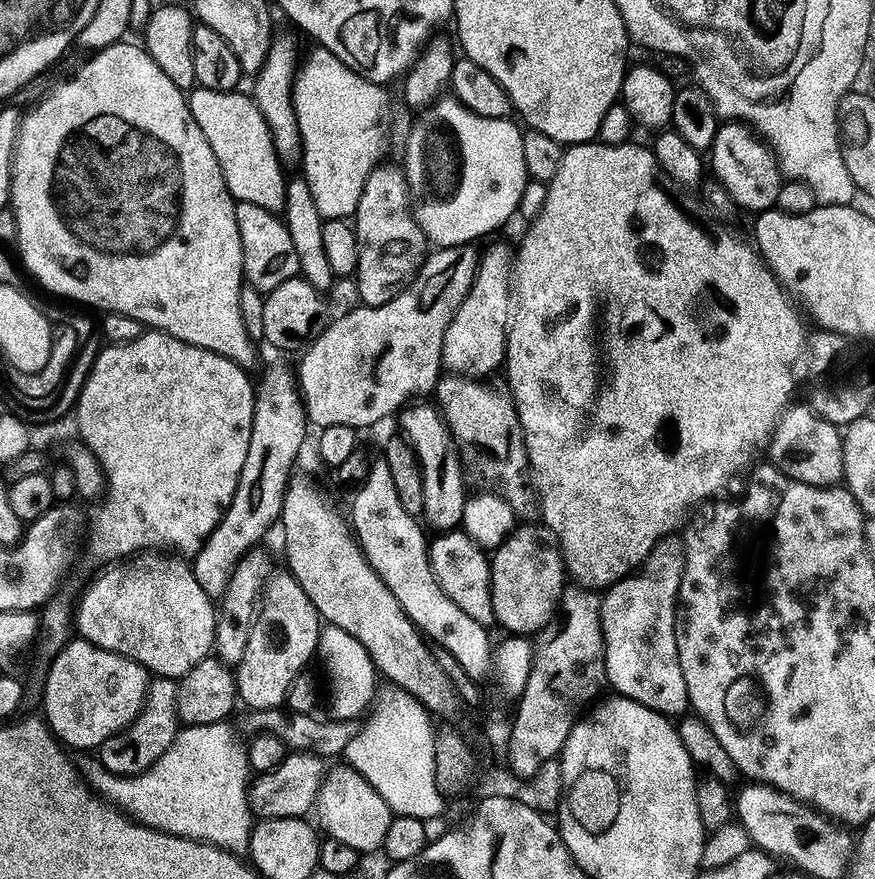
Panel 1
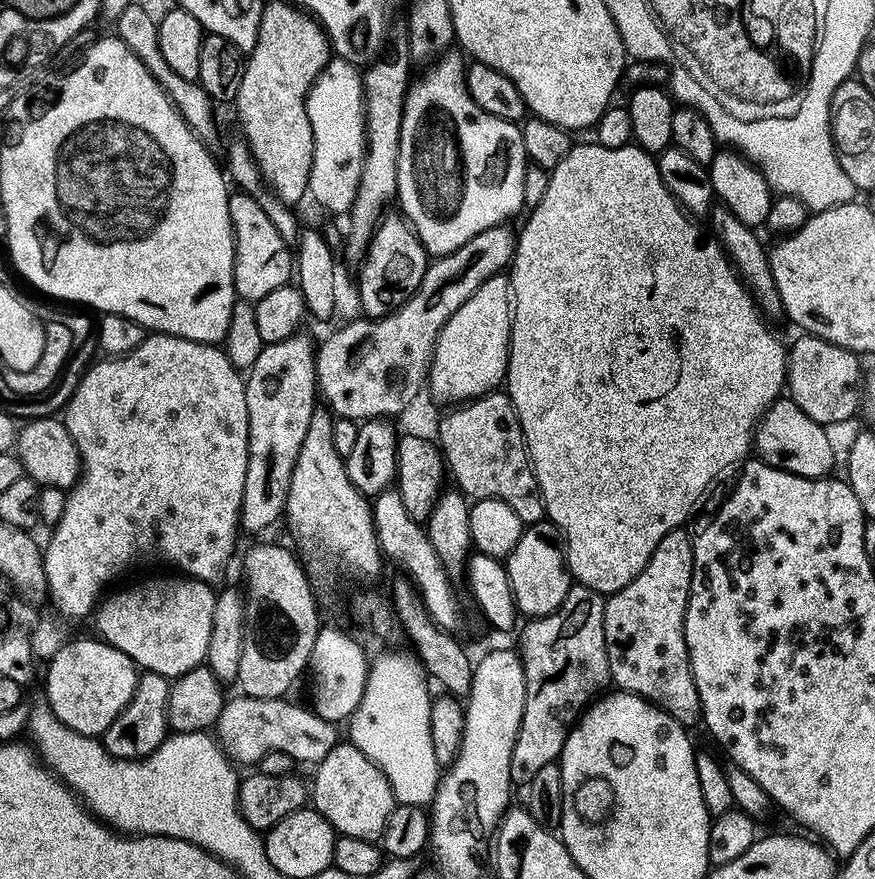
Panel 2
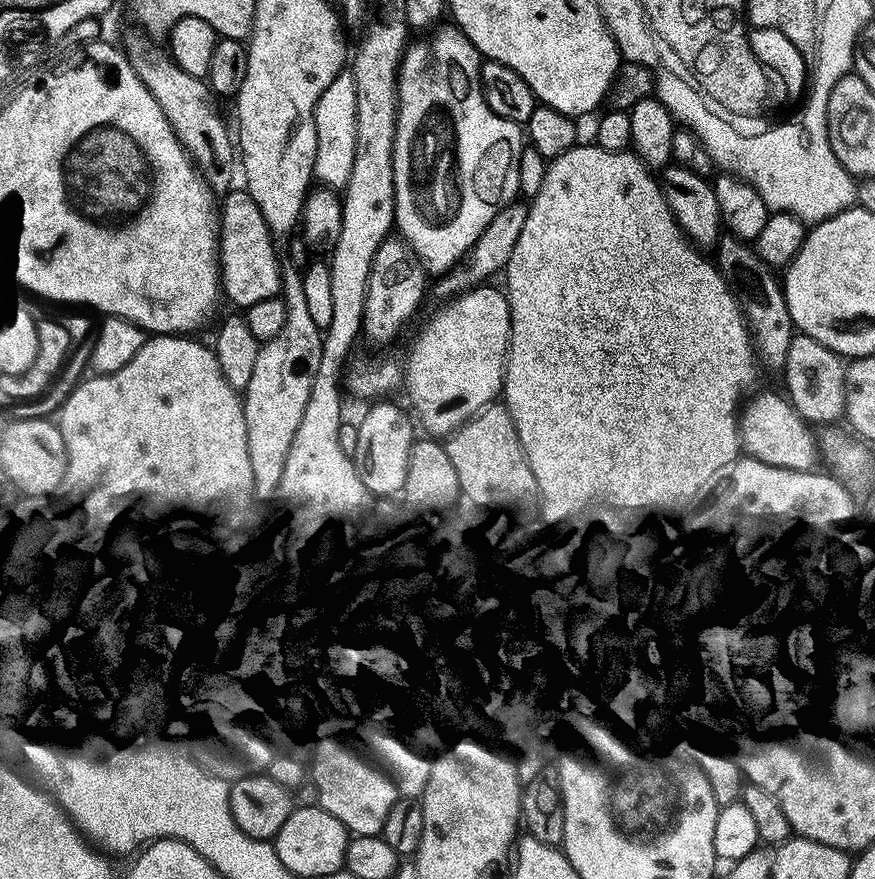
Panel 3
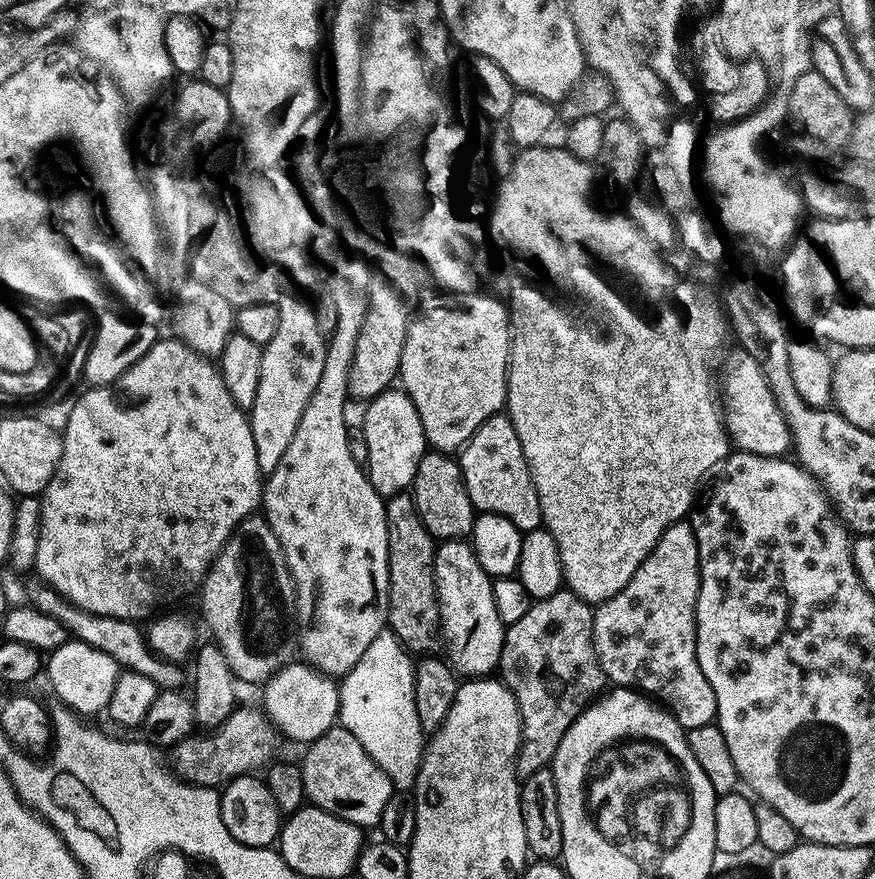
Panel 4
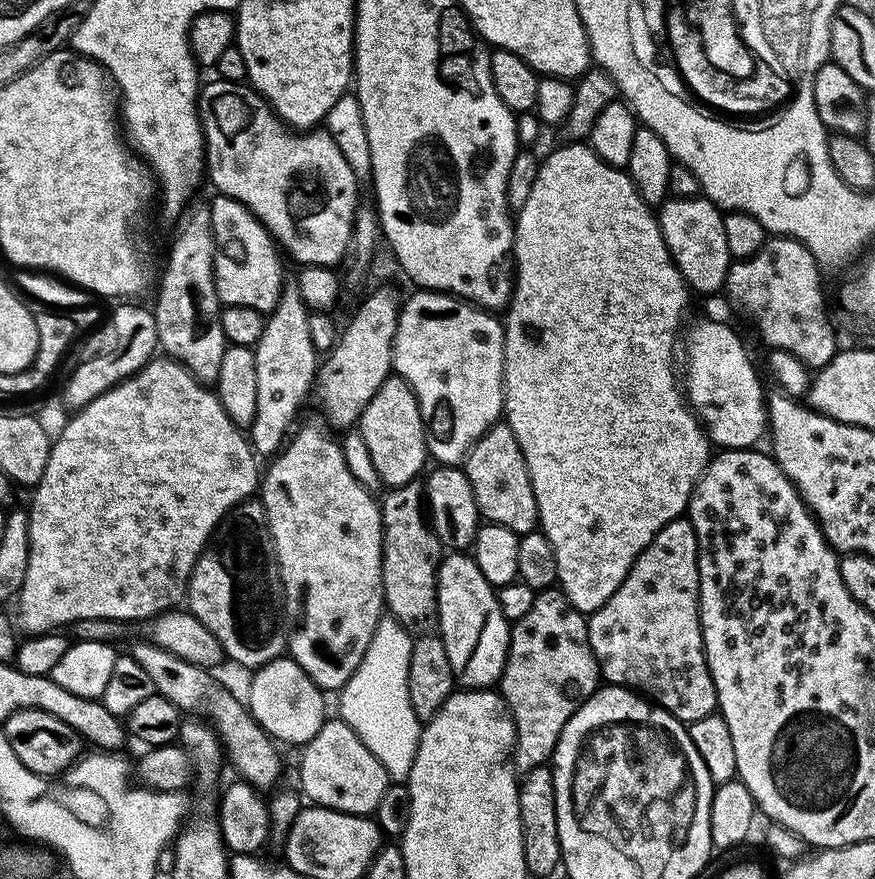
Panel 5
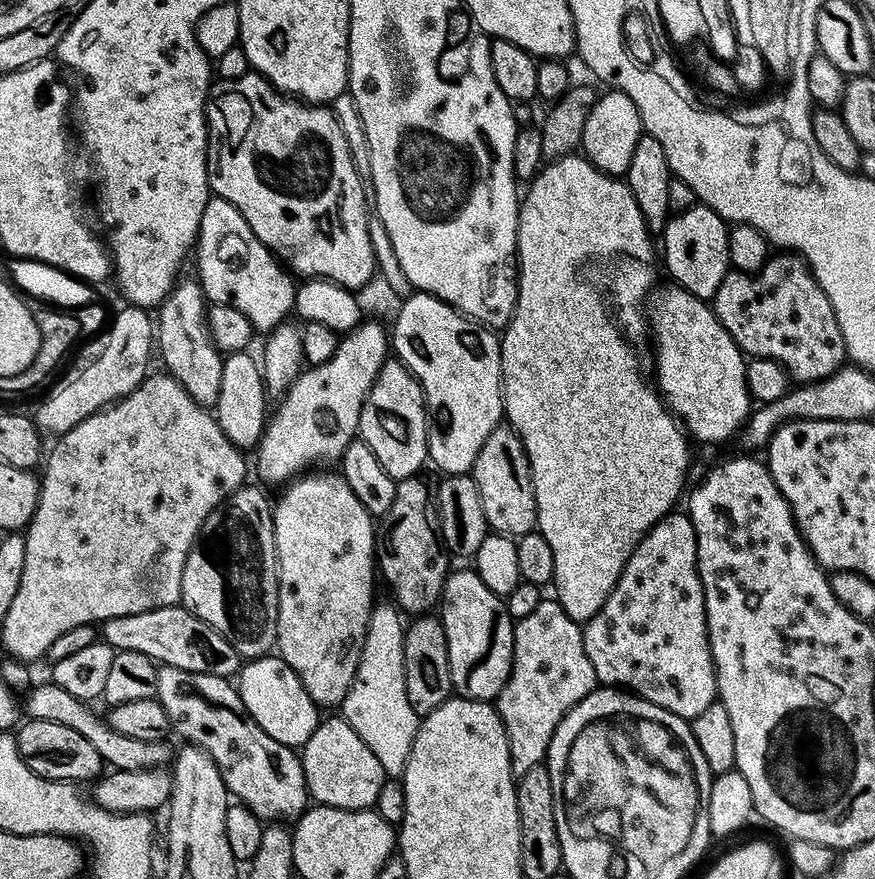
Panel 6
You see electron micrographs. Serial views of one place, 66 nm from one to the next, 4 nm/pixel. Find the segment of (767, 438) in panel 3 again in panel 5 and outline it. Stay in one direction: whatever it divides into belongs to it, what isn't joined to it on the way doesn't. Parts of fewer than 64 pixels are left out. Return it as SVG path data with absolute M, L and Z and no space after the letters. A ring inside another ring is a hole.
M700 320L689 330L688 373L683 373L682 387L717 449L756 448L763 436L765 439L770 428L766 391L739 334L730 325Z

